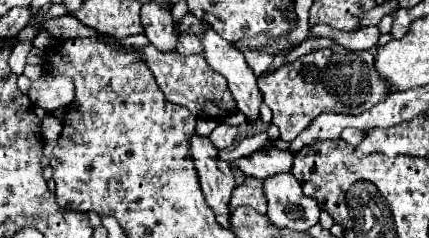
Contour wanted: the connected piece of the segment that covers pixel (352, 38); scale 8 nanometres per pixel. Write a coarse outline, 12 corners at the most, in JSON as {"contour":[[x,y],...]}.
{"contour":[[314,25],[312,33],[332,37],[350,49],[374,49],[378,27],[336,31],[328,25]]}

